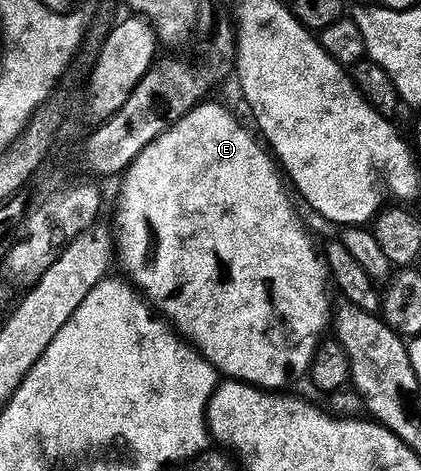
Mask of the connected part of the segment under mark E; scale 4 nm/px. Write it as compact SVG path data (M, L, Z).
M209 102L198 103L177 123L169 125L165 132L157 140L151 141L124 171L120 180L121 192L117 195L115 259L118 264L121 262L121 267L125 270L124 278L141 292L145 302L162 316L186 343L196 347L205 356L205 360L226 380L248 383L251 387L260 387L262 391L277 393L284 388L281 386L292 375L302 380L308 376L319 350L317 335L330 330L331 272L329 264L325 262L319 247L313 244L313 239L309 236L296 205L293 204L294 196L283 178L282 168L273 152L252 130L249 132L223 104Z

